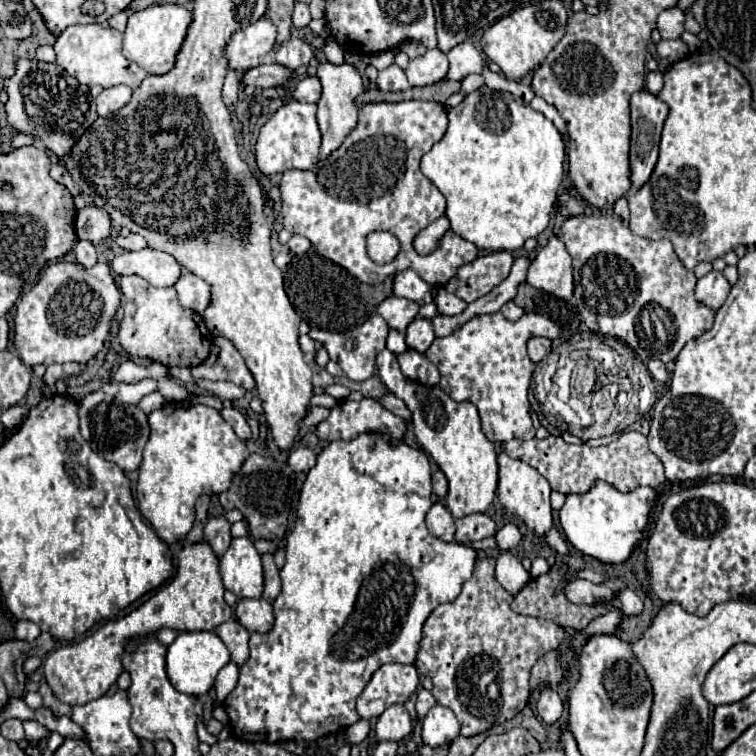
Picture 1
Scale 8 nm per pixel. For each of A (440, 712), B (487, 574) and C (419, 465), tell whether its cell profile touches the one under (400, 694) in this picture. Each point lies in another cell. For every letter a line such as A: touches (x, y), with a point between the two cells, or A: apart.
A: apart
B: touches (417, 669)
C: touches (371, 677)

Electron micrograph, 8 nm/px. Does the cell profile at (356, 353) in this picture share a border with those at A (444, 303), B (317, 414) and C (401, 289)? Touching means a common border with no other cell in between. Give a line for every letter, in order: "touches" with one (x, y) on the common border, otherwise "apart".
A: apart
B: apart
C: apart

